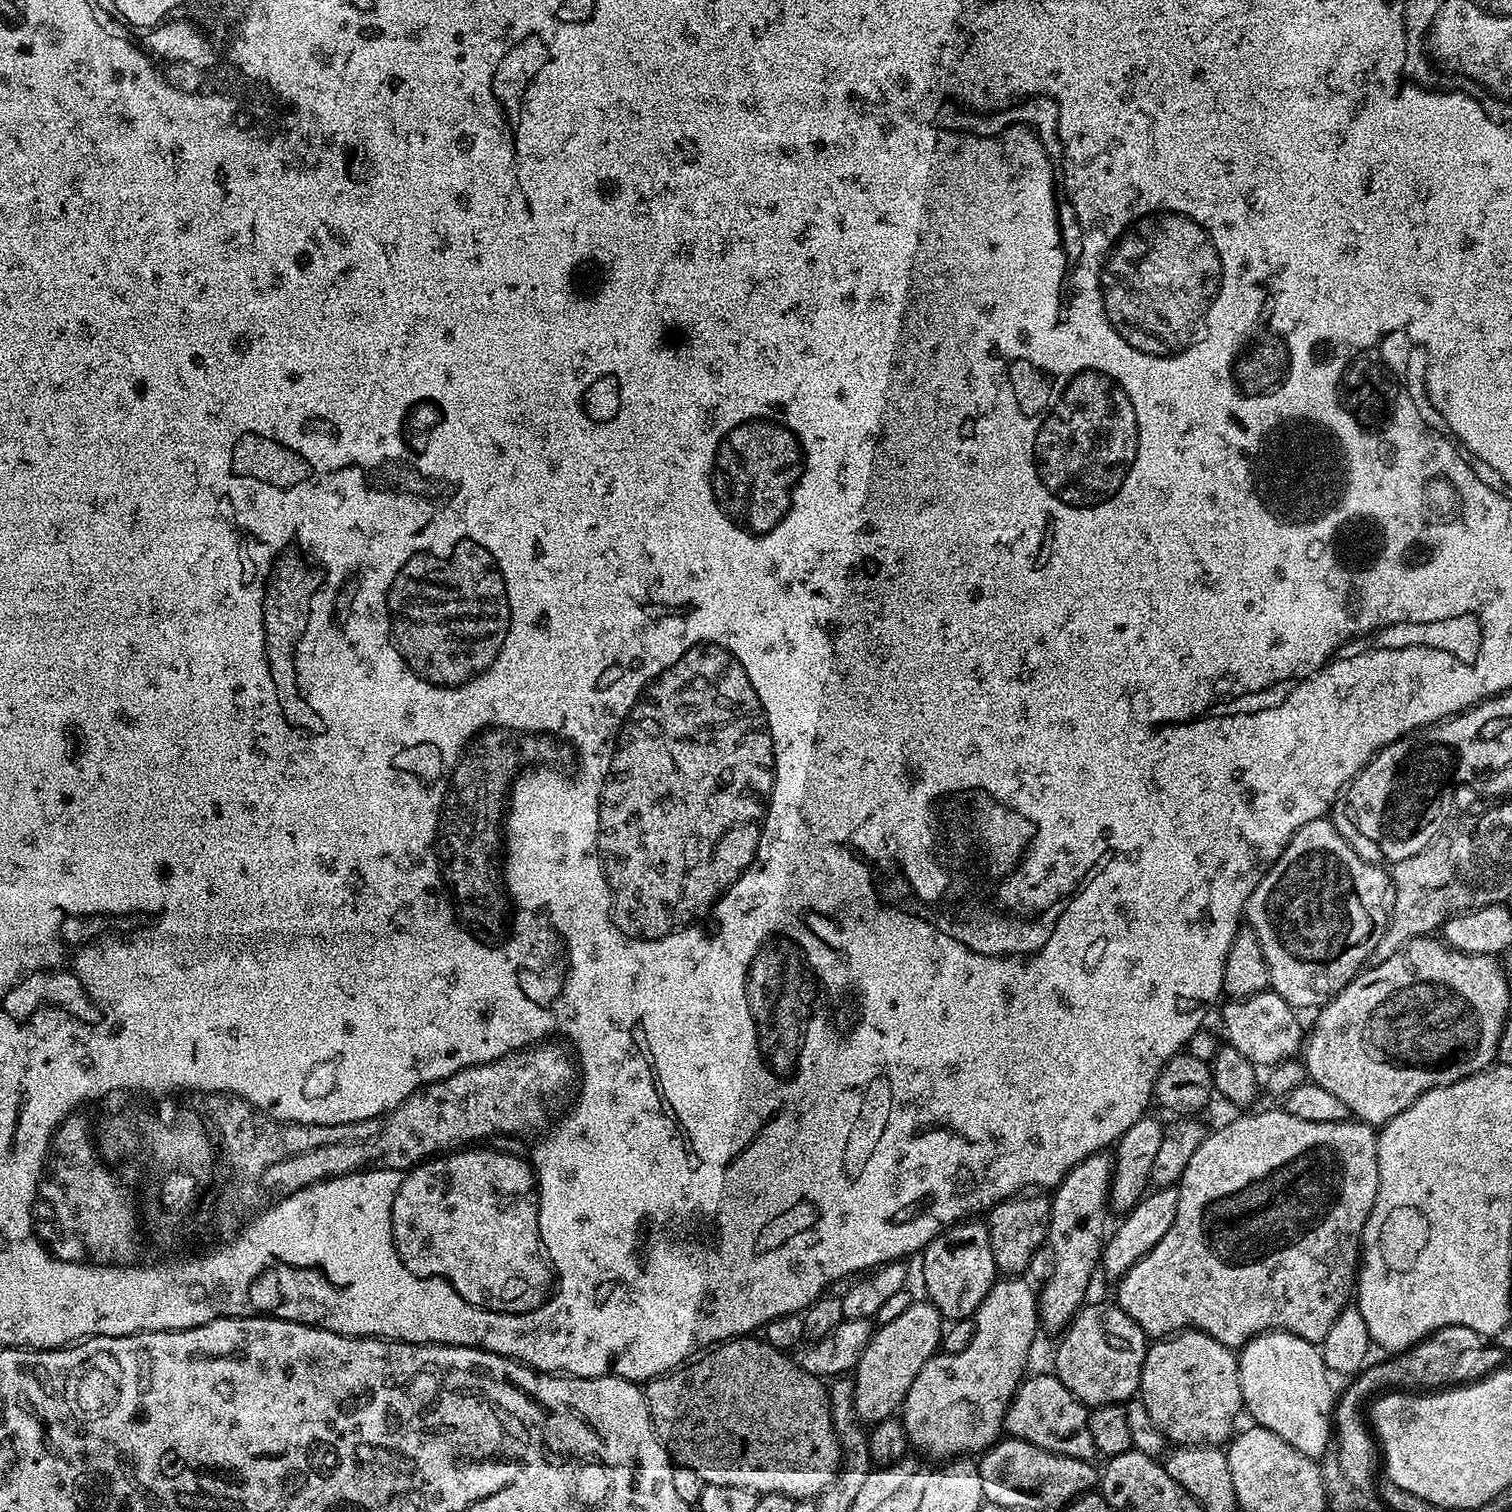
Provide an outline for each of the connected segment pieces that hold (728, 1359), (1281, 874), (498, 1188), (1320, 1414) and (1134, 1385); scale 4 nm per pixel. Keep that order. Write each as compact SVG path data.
M737 1338L725 1340L715 1345L711 1350L705 1351L699 1358L676 1368L673 1372L667 1372L665 1376L655 1376L653 1380L649 1380L643 1385L643 1389L646 1406L650 1410L650 1418L656 1436L668 1451L669 1456L672 1457L673 1465L690 1466L690 1470L697 1472L703 1478L705 1484L742 1486L760 1496L782 1494L783 1496L789 1496L791 1500L797 1501L810 1500L820 1496L834 1482L837 1473L842 1468L840 1442L832 1425L828 1393L825 1385L820 1384L823 1384L821 1377L810 1375L805 1368L800 1367L799 1363L789 1353L779 1352L774 1346L767 1344L763 1338Z
M1325 818L1314 822L1306 822L1306 826L1299 828L1288 839L1288 844L1282 850L1282 854L1276 859L1274 866L1270 866L1270 870L1262 878L1262 882L1258 882L1258 886L1250 894L1246 905L1246 924L1247 927L1254 930L1254 934L1258 934L1262 954L1266 958L1268 982L1271 991L1278 993L1285 1002L1297 1010L1303 1010L1303 1008L1319 1010L1328 1001L1334 999L1354 977L1360 975L1365 965L1372 960L1372 952L1378 946L1380 939L1383 938L1384 929L1388 927L1391 891L1392 882L1389 873L1381 865L1371 864L1369 860L1363 860L1346 842L1346 838L1342 838L1342 834L1338 834L1335 823L1331 819Z
M468 1146L463 1150L456 1150L451 1154L440 1154L427 1162L417 1164L415 1168L405 1175L396 1195L394 1239L396 1252L400 1255L400 1261L406 1266L406 1270L411 1272L415 1270L416 1264L420 1264L420 1252L424 1252L424 1264L432 1264L432 1260L436 1260L436 1256L428 1256L428 1252L444 1252L444 1256L440 1256L440 1260L436 1260L436 1276L439 1272L444 1272L444 1279L447 1276L452 1276L452 1280L456 1280L454 1290L463 1300L471 1304L476 1301L476 1292L472 1292L472 1288L476 1288L476 1284L472 1284L472 1280L476 1280L476 1276L472 1276L472 1268L468 1268L468 1276L464 1276L464 1272L460 1272L460 1268L456 1268L456 1264L484 1264L484 1244L500 1244L500 1312L532 1312L535 1308L542 1307L554 1291L554 1268L540 1243L538 1181L531 1163L525 1157L523 1160L522 1157L511 1156L508 1152L491 1152L488 1146Z
M1262 1332L1258 1336L1253 1336L1243 1348L1238 1352L1238 1363L1240 1366L1240 1389L1242 1390L1242 1398L1244 1399L1243 1407L1246 1412L1253 1416L1255 1423L1266 1430L1274 1430L1274 1434L1278 1434L1278 1438L1282 1438L1286 1442L1290 1442L1290 1446L1294 1446L1294 1450L1298 1450L1302 1454L1313 1458L1320 1458L1324 1451L1329 1451L1330 1445L1334 1440L1334 1429L1332 1427L1332 1414L1334 1411L1334 1392L1332 1396L1332 1384L1330 1373L1326 1365L1324 1365L1324 1353L1317 1345L1306 1342L1302 1338L1298 1338L1289 1332Z
M1085 1303L1075 1320L1059 1337L1054 1374L1085 1406L1123 1405L1139 1393L1142 1366L1150 1347L1149 1337L1121 1310L1119 1304Z

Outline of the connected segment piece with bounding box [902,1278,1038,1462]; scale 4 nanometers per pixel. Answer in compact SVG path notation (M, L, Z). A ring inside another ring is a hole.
M1024 1278L997 1279L976 1312L976 1329L974 1338L970 1338L970 1346L966 1346L962 1354L944 1352L931 1356L926 1366L922 1366L902 1405L902 1423L908 1431L908 1443L915 1451L917 1448L933 1456L936 1462L944 1462L965 1454L983 1453L1001 1439L1005 1431L1004 1415L1008 1413L1010 1402L1025 1379L1024 1367L1028 1364L1028 1355L1036 1340L1036 1328L1038 1332L1038 1292L1031 1286Z

